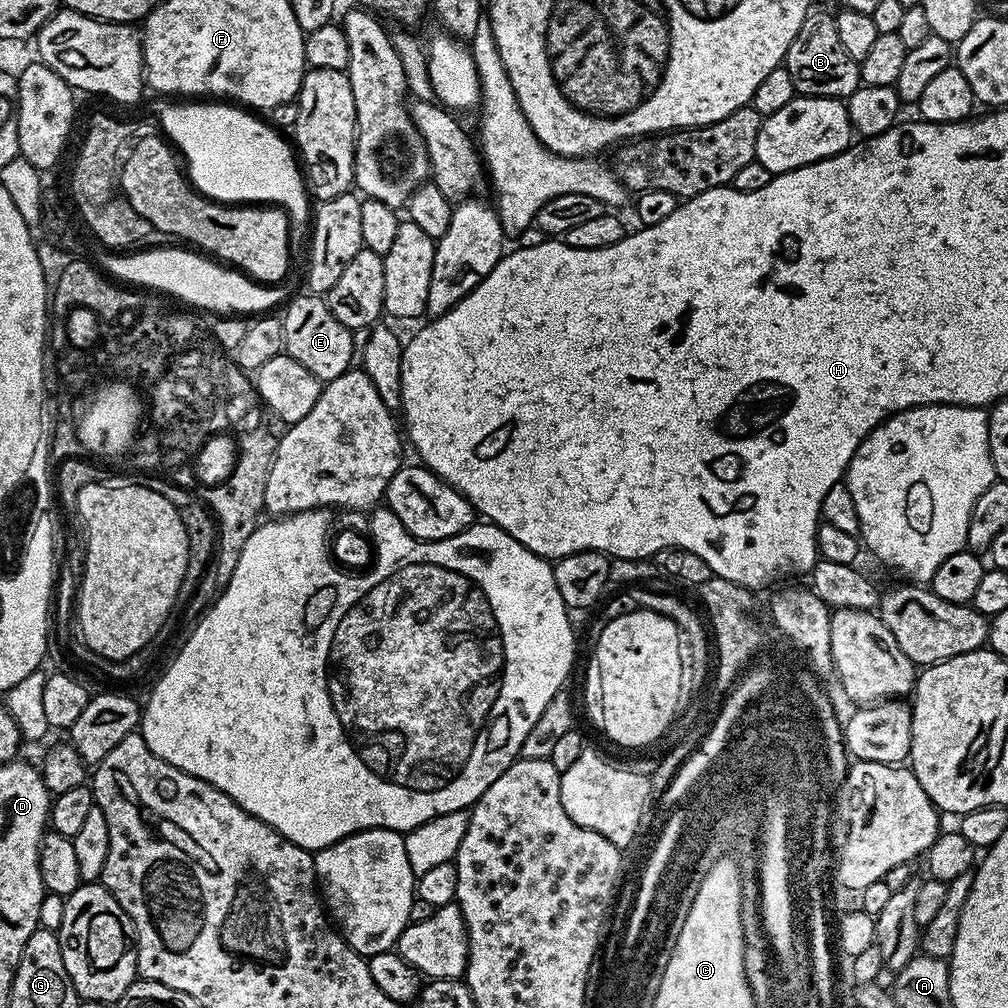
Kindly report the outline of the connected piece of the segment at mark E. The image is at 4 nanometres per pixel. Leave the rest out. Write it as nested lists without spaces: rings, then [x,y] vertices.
[[[320,294],[296,296],[287,301],[288,309],[282,312],[284,321],[284,352],[294,362],[302,362],[310,374],[322,382],[338,378],[343,372],[351,369],[353,329],[342,326],[334,314],[330,314],[327,299]]]

